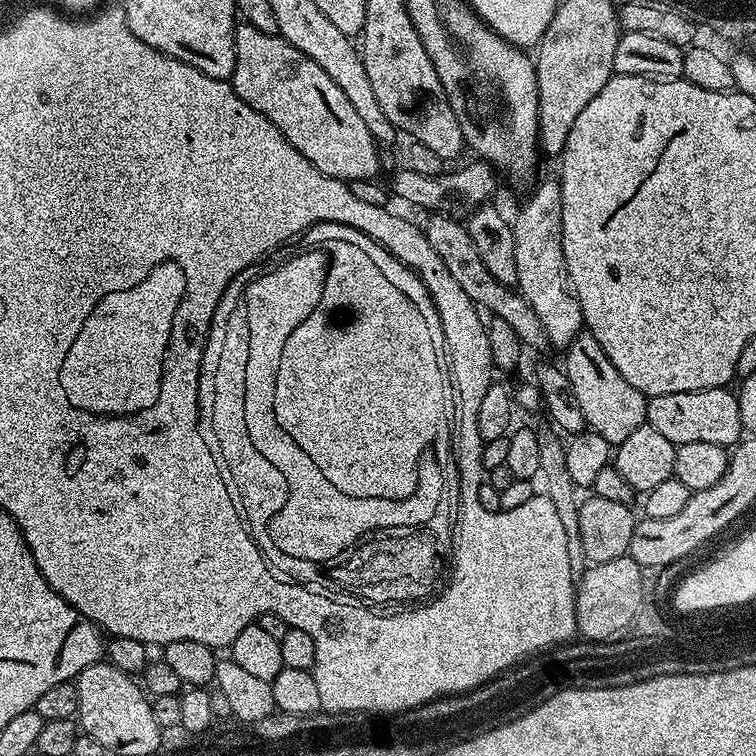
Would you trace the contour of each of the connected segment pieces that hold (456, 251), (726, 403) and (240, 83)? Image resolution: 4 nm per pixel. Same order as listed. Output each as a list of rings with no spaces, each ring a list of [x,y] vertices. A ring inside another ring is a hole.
[[[432,214],[424,220],[422,227],[430,246],[434,246],[438,258],[442,258],[442,263],[446,265],[446,270],[450,270],[454,282],[462,286],[462,290],[474,301],[477,308],[489,317],[502,318],[514,330],[525,349],[533,348],[536,352],[549,351],[546,330],[538,319],[538,314],[534,314],[530,302],[526,302],[526,298],[521,296],[515,287],[498,282],[498,278],[494,278],[490,270],[486,270],[482,257],[478,255],[478,249],[474,247],[474,238],[470,238],[467,223],[456,220],[453,216]]]
[[[722,387],[653,396],[648,400],[646,422],[654,426],[654,430],[658,430],[665,438],[670,438],[670,442],[675,445],[686,442],[714,442],[718,446],[728,448],[735,445],[745,431],[737,393],[728,391],[732,390]]]
[[[243,22],[236,26],[236,61],[232,71],[231,86],[258,114],[262,114],[289,142],[294,145],[322,174],[333,176],[339,180],[371,180],[379,177],[380,156],[376,139],[366,130],[366,125],[362,122],[362,117],[354,111],[354,106],[350,106],[346,94],[338,90],[338,85],[330,79],[330,74],[318,66],[302,50],[290,46],[281,36],[262,34],[254,30],[254,26]]]

